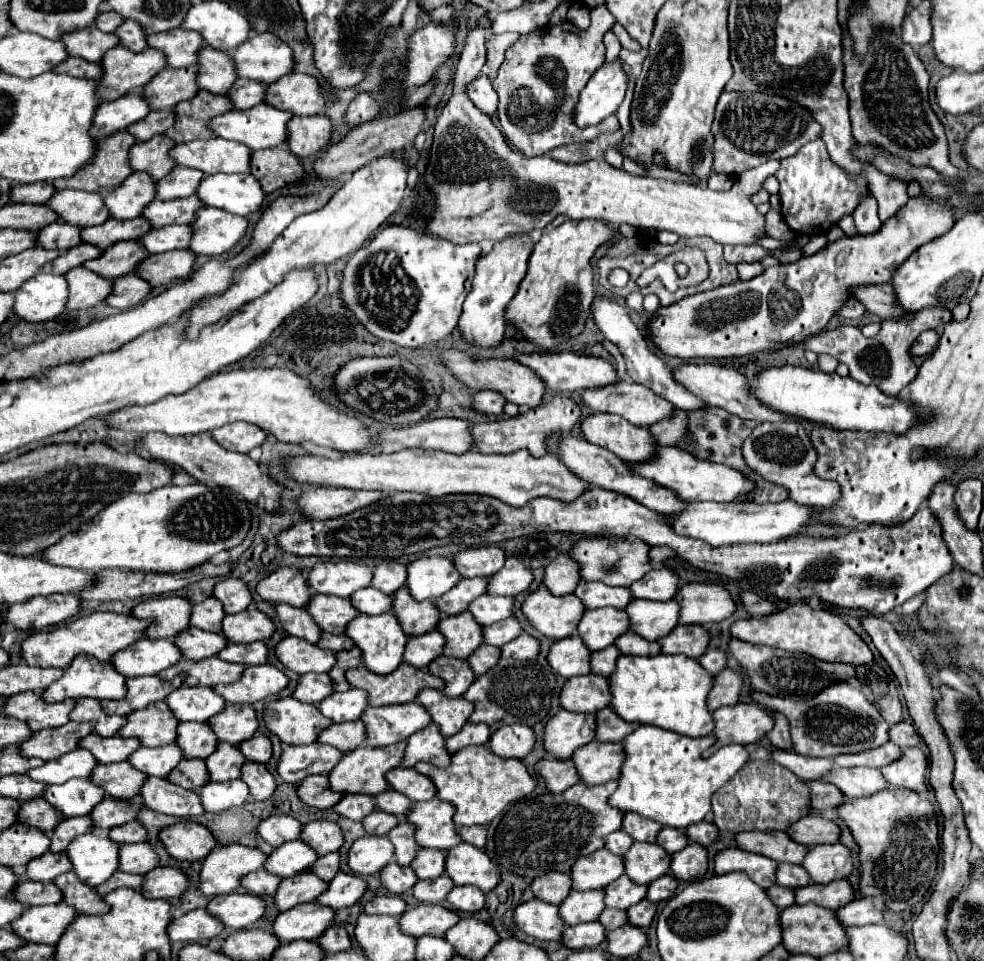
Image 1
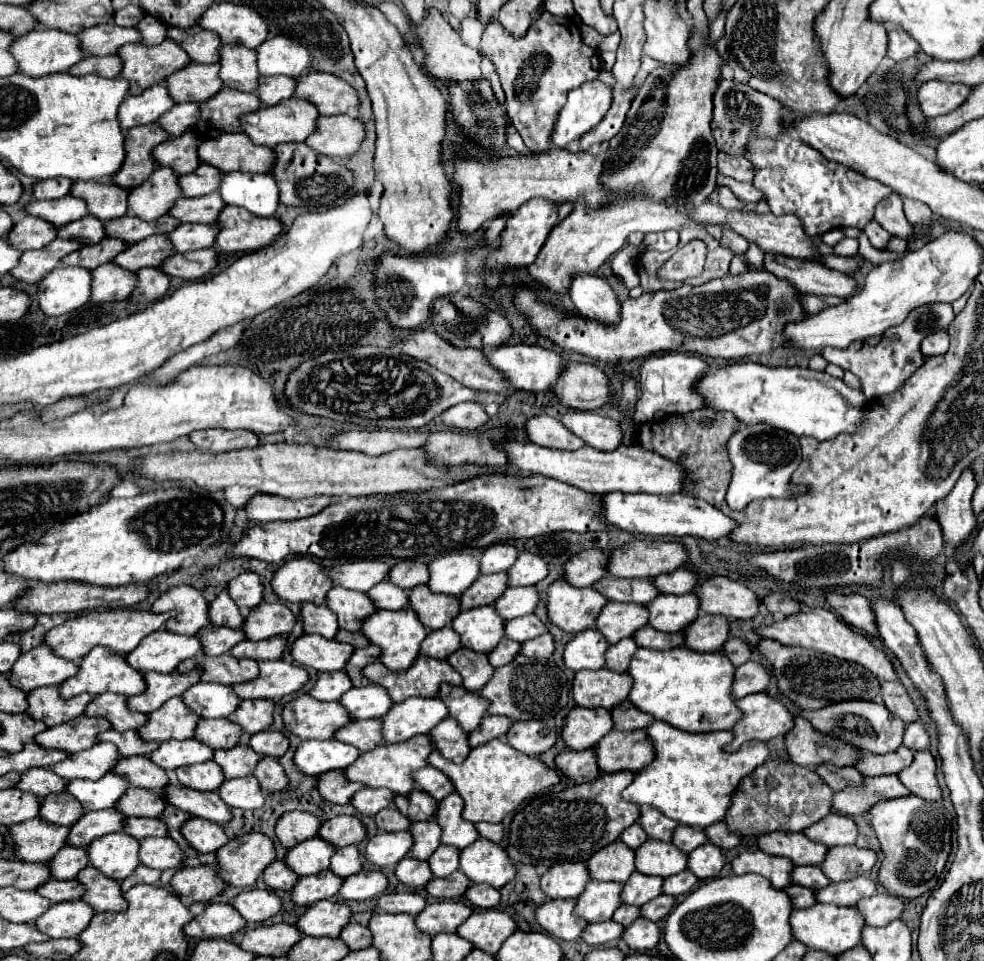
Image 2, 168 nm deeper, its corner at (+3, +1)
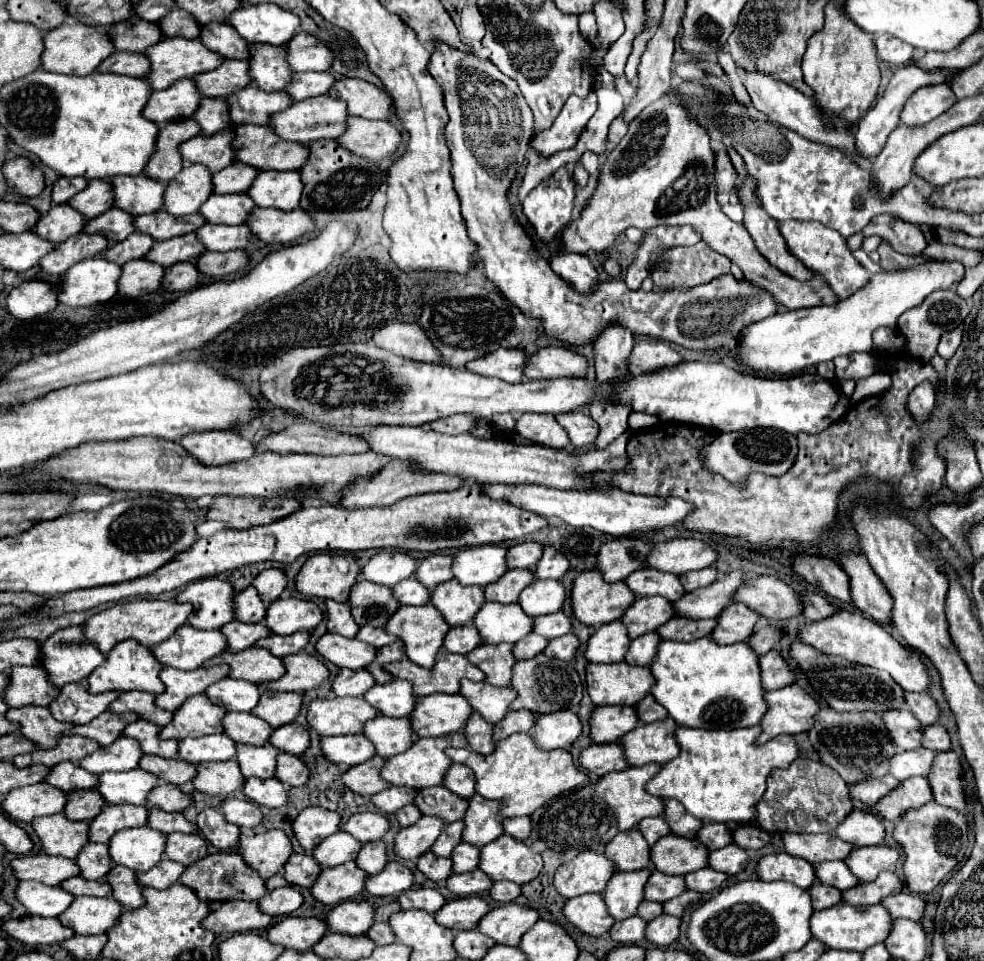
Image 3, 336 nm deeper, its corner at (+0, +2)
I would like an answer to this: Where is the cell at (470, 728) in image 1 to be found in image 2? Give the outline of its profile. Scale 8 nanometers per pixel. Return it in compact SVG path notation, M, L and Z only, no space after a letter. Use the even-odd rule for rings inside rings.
M485 716L481 720L481 724L473 732L469 732L469 746L475 748L493 738L505 736L505 732L509 730L511 724L513 724L513 720L509 720L505 716Z

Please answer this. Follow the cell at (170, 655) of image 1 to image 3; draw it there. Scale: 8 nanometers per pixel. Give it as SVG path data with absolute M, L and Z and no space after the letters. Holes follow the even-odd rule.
M184 625L176 629L172 639L158 643L152 651L156 651L156 657L164 665L176 669L198 669L204 661L224 653L226 649L228 643L220 629L202 631L192 625Z

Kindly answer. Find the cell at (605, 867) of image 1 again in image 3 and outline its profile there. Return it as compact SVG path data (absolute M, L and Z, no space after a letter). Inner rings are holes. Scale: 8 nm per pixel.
M638 827L616 835L606 847L608 859L612 859L620 871L638 871L650 865L650 845Z

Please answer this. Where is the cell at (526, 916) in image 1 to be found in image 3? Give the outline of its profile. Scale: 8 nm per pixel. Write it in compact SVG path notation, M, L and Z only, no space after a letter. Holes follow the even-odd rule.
M588 893L576 899L568 899L562 911L574 927L592 937L606 935L614 925L614 919L608 913L608 907L600 893Z

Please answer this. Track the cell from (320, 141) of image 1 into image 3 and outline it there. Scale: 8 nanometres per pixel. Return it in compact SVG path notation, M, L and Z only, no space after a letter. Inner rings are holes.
M350 117L346 133L338 139L338 143L348 147L348 151L372 161L394 157L400 141L400 131L388 121L370 121L362 117Z

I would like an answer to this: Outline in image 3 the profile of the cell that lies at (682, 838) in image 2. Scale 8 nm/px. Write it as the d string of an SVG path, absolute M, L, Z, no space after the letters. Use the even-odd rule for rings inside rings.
M704 823L698 839L712 851L732 843L732 827L728 823Z

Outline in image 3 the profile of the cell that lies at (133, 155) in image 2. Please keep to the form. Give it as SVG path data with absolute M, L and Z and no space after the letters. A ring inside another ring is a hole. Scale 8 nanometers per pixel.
M182 119L176 123L166 123L160 127L160 139L156 141L156 159L148 163L148 171L144 175L152 179L160 179L162 183L172 181L182 169L184 161L180 157L180 143L200 135L202 129L194 119Z

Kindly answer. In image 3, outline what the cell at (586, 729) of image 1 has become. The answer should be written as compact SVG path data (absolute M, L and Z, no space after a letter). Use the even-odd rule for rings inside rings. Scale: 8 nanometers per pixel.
M614 705L614 707L596 707L592 713L592 739L596 743L614 743L620 741L628 731L638 725L638 715L634 707Z

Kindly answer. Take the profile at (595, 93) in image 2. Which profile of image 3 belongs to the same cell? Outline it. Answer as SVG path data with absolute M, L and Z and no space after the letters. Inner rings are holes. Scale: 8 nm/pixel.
M590 91L586 99L572 95L564 103L552 127L548 131L538 131L532 137L530 149L534 149L534 153L538 153L540 157L552 157L554 153L572 149L582 129L586 127L586 123L590 121L594 113L596 113L596 93L594 91Z

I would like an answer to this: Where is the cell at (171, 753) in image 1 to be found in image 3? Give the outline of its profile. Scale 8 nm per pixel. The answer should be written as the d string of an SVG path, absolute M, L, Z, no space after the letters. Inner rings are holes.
M224 733L208 735L204 739L180 741L178 759L184 759L194 765L204 761L226 761L232 757L236 757L236 743Z

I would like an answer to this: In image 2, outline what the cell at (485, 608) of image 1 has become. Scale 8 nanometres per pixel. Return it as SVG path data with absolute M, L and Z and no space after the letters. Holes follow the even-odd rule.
M533 586L527 588L507 588L495 602L493 608L503 620L531 614L537 604L537 592Z

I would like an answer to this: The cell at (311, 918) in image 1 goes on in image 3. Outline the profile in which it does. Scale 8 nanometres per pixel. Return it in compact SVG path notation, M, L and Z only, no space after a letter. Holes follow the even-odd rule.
M344 901L328 913L326 923L334 933L364 935L374 923L374 907L366 901Z

